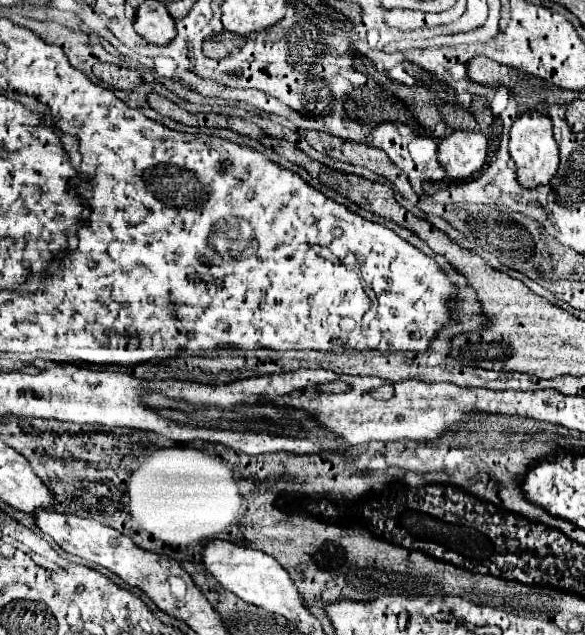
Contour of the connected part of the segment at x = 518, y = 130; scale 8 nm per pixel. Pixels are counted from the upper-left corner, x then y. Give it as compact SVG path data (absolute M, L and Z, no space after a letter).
M528 109L524 111L512 125L510 129L510 155L516 163L516 173L518 173L518 183L522 187L538 187L538 185L546 185L554 171L558 169L558 161L560 161L560 153L558 153L558 145L554 141L552 135L552 121L548 115L536 111L536 109Z

